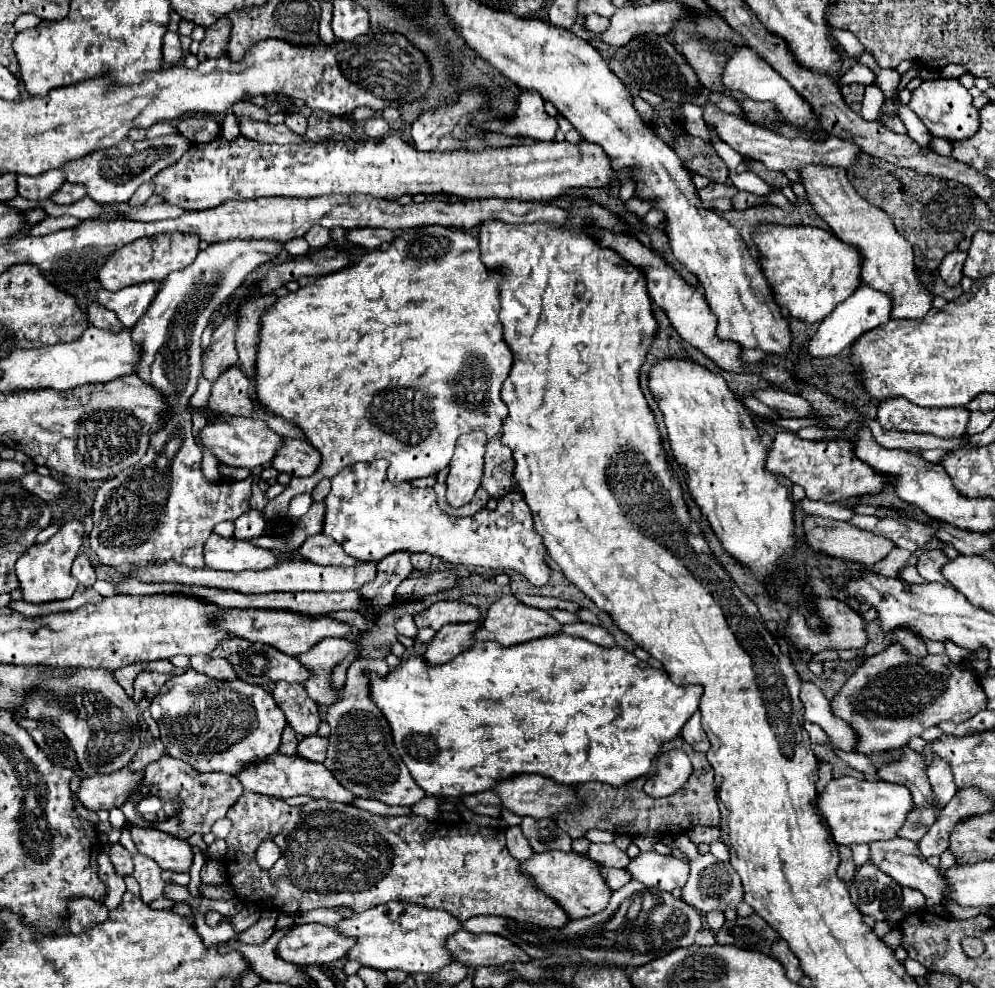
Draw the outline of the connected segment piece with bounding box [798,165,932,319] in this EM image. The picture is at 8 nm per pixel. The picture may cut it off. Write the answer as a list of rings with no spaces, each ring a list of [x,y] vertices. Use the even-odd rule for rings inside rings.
[[[804,165],[798,169],[798,173],[814,211],[830,225],[830,229],[838,239],[856,245],[864,255],[862,263],[864,283],[876,291],[890,295],[892,319],[922,319],[932,309],[932,293],[928,293],[918,283],[912,245],[898,235],[888,215],[884,215],[880,207],[864,201],[848,181],[846,171],[840,167]]]

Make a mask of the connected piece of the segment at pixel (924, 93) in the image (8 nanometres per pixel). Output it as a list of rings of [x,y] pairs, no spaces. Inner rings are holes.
[[[930,79],[912,91],[910,109],[920,117],[926,129],[934,137],[942,137],[948,141],[968,139],[978,131],[978,109],[972,105],[972,95],[958,79]]]

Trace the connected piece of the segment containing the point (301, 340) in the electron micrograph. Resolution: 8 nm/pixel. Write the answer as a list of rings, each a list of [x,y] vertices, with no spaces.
[[[420,227],[420,229],[408,229],[396,235],[392,245],[386,251],[374,249],[368,251],[358,265],[350,265],[346,269],[340,269],[336,273],[318,277],[314,283],[300,287],[294,293],[288,293],[284,297],[278,297],[268,311],[264,311],[260,319],[260,331],[258,331],[258,355],[256,355],[256,371],[254,371],[254,387],[256,387],[256,399],[258,403],[272,415],[278,415],[296,427],[306,435],[308,443],[316,443],[316,451],[322,455],[320,467],[316,475],[312,477],[294,477],[290,481],[290,487],[284,491],[284,495],[278,495],[276,499],[270,499],[264,517],[266,519],[278,519],[286,515],[286,507],[290,499],[298,493],[312,491],[314,485],[318,485],[322,479],[330,479],[336,473],[340,473],[344,467],[358,463],[358,461],[376,461],[386,459],[390,463],[386,477],[390,483],[404,483],[418,477],[428,477],[430,473],[442,471],[450,459],[456,445],[456,439],[460,433],[482,429],[488,439],[502,435],[502,419],[506,417],[506,405],[500,399],[502,383],[510,371],[512,365],[512,353],[508,345],[502,339],[502,323],[498,319],[500,313],[500,299],[498,299],[498,285],[500,275],[488,275],[488,269],[480,261],[478,253],[478,239],[470,235],[468,231],[460,229],[446,229],[446,227]]]

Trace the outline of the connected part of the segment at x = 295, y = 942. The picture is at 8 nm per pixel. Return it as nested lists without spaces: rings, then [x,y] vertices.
[[[310,923],[296,925],[286,933],[278,947],[276,955],[288,963],[296,963],[302,967],[308,965],[330,965],[342,959],[354,945],[354,939],[340,935],[334,927]]]

